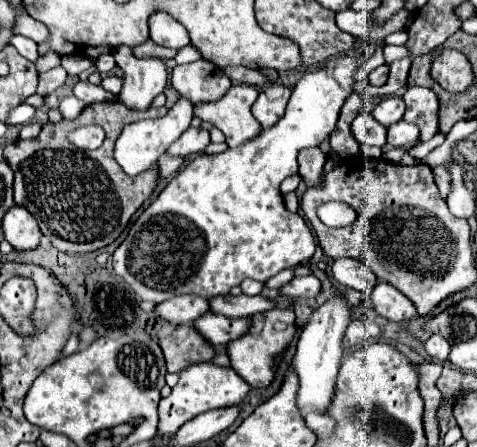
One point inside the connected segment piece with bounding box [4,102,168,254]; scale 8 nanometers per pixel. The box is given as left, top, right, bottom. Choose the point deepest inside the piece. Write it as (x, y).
(82, 200)

